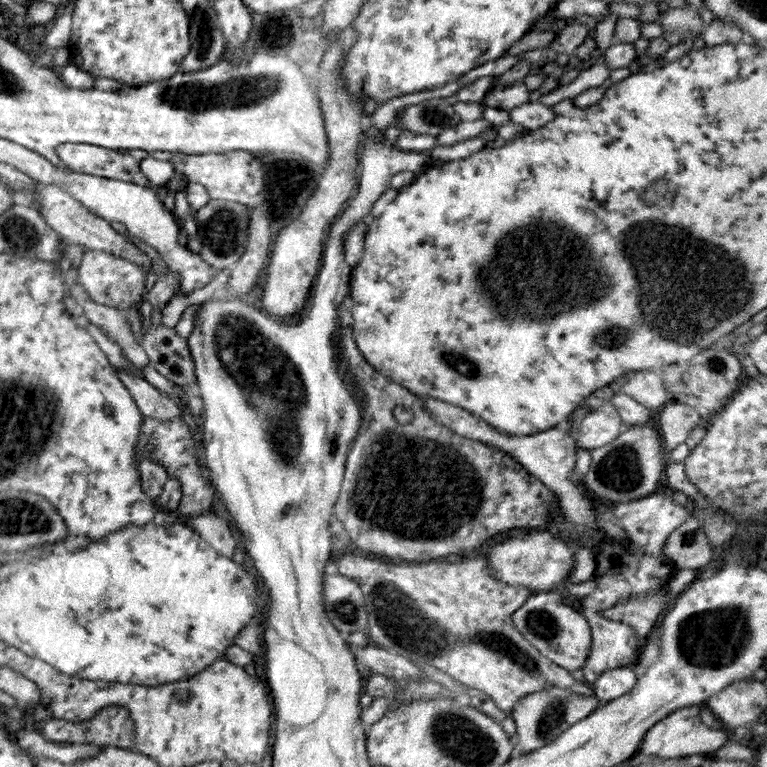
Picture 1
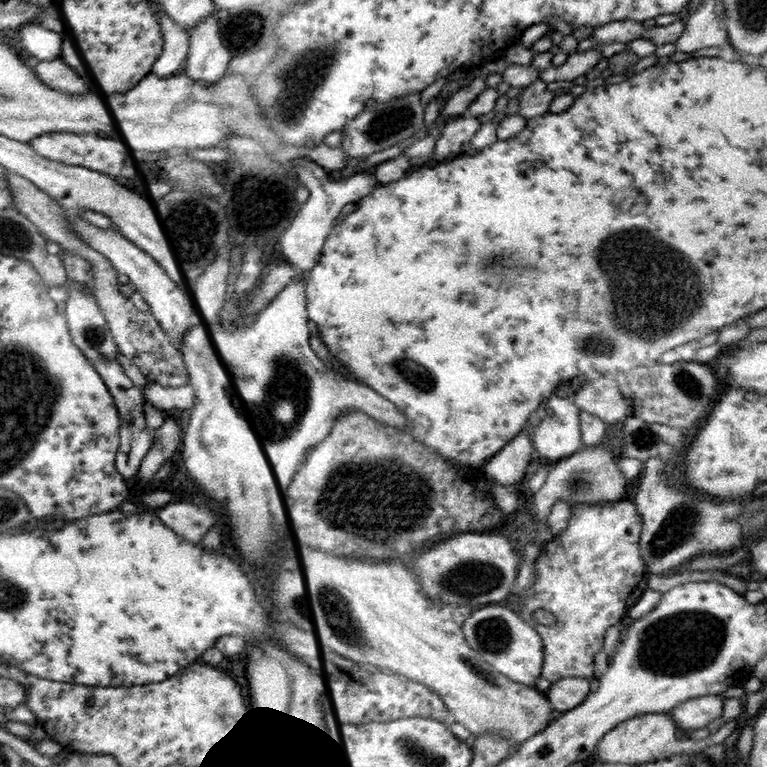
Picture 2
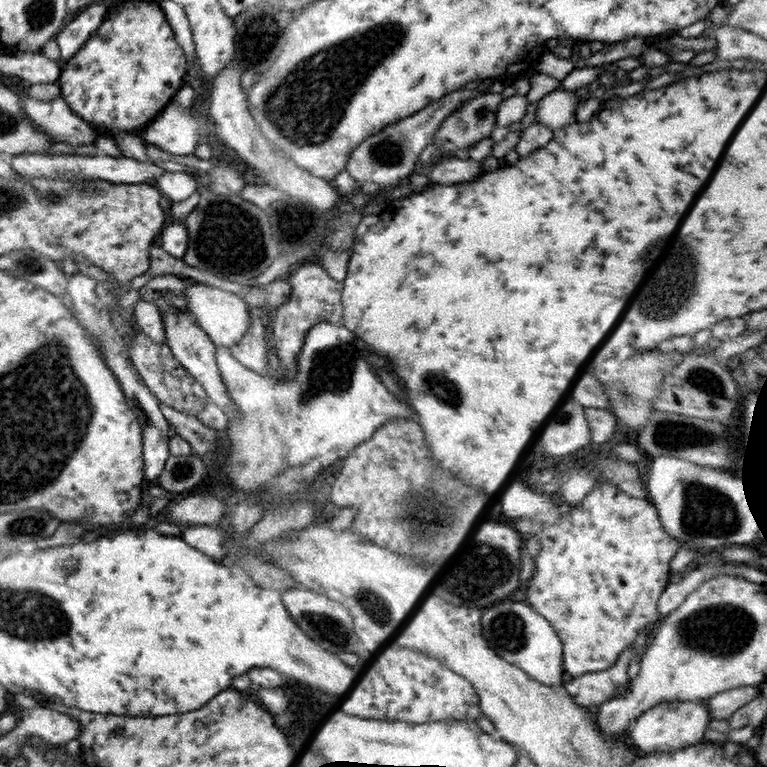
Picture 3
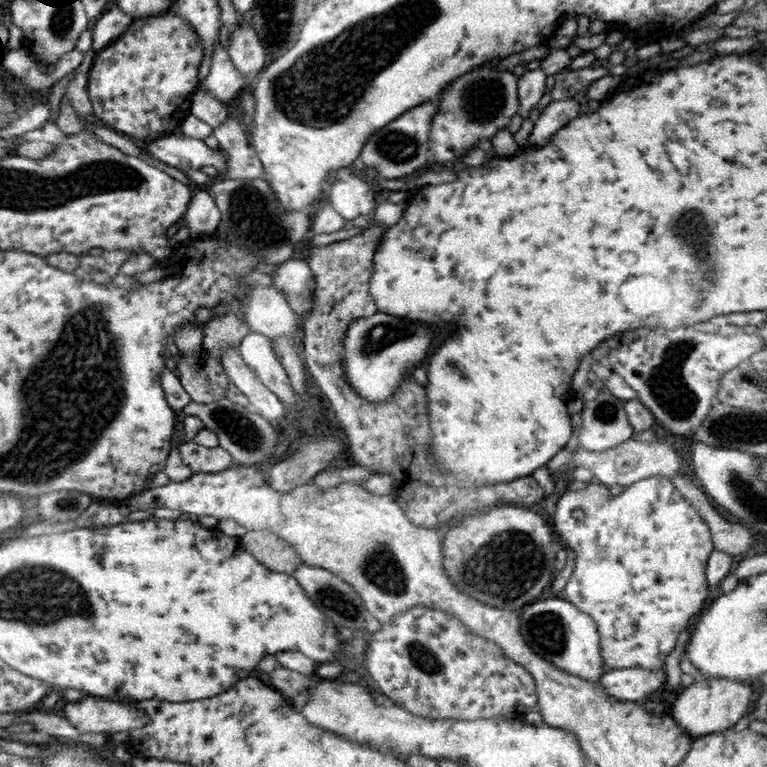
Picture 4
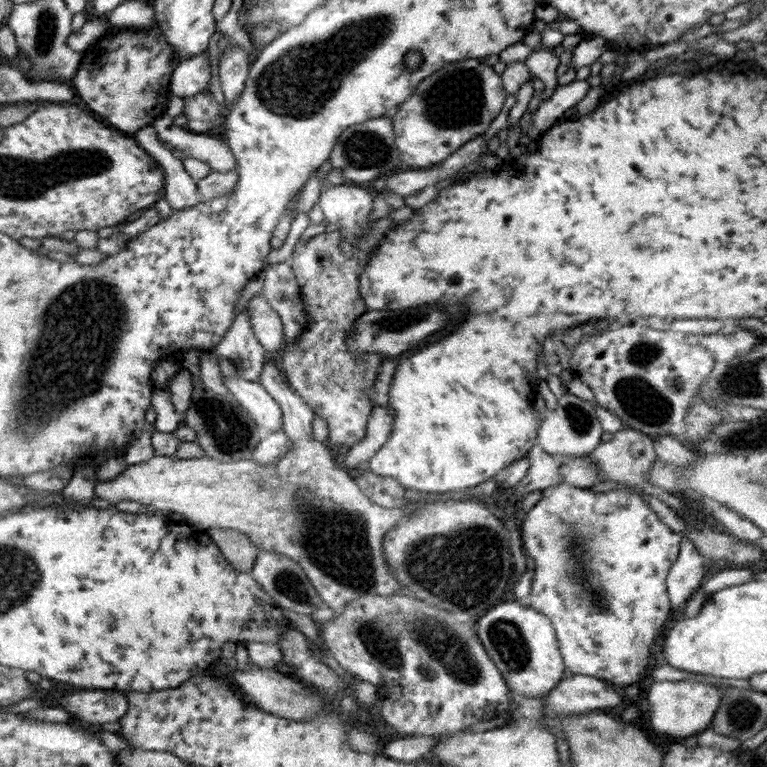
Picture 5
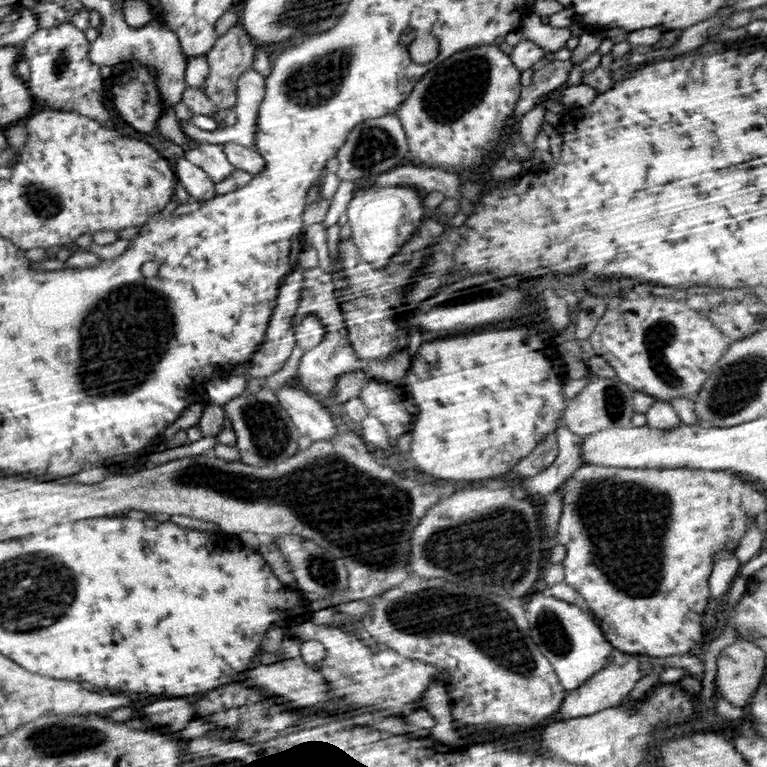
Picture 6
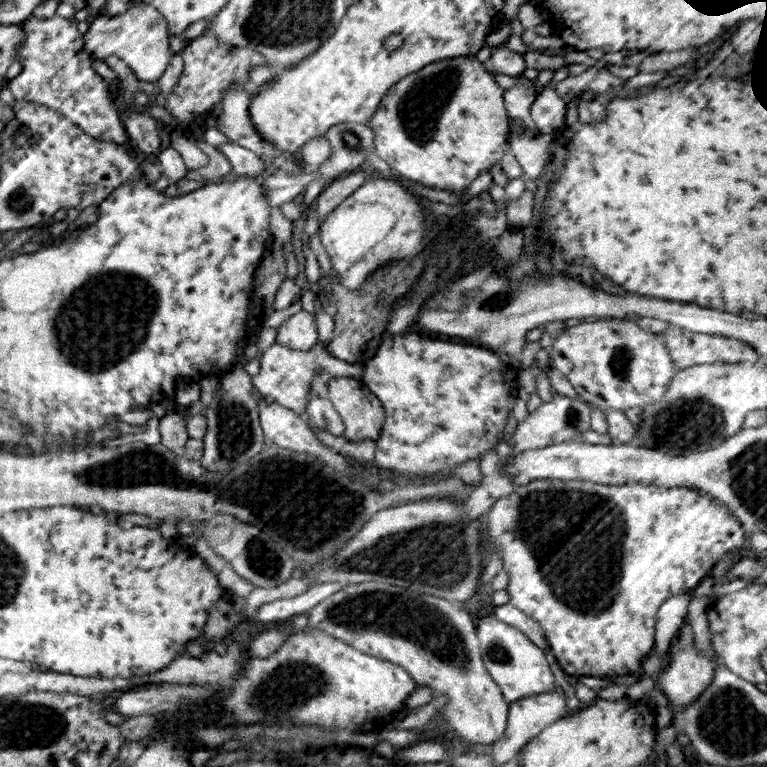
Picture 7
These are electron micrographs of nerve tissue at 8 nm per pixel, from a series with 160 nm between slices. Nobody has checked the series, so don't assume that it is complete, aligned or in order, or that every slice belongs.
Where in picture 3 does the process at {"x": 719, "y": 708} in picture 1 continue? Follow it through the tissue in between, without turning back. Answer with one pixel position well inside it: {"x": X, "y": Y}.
{"x": 722, "y": 707}

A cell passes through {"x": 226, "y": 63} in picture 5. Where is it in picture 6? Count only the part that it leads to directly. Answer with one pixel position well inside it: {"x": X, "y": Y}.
{"x": 251, "y": 87}

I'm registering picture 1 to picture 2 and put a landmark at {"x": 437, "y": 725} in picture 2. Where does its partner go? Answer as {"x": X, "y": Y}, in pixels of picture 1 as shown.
{"x": 482, "y": 716}

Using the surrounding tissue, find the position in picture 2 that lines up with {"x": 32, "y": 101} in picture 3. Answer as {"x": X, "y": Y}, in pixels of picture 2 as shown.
{"x": 31, "y": 74}

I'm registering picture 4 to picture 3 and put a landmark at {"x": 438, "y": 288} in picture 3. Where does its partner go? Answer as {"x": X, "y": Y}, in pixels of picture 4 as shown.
{"x": 462, "y": 270}

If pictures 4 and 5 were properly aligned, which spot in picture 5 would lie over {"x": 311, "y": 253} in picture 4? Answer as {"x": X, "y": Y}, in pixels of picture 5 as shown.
{"x": 291, "y": 248}

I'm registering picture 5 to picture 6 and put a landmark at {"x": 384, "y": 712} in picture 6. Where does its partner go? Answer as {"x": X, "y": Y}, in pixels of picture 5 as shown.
{"x": 330, "y": 716}

